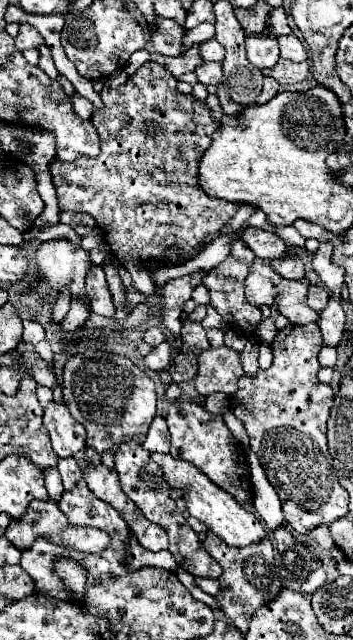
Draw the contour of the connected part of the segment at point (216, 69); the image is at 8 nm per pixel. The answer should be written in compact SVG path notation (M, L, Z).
M202 63L194 73L198 77L198 83L218 85L222 81L222 63Z

